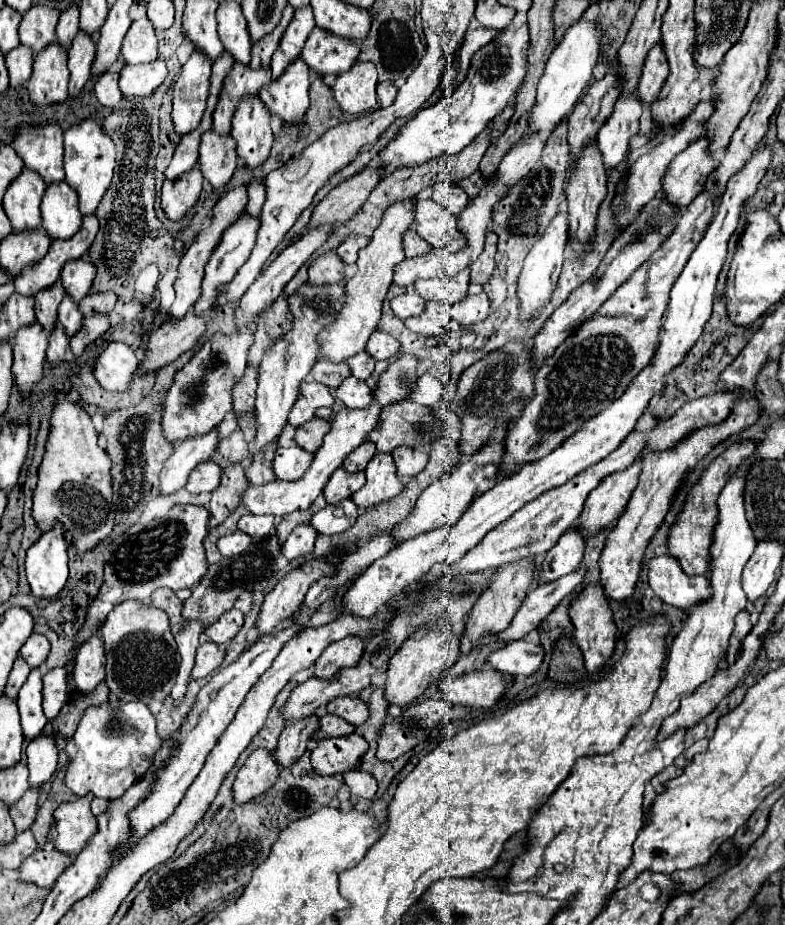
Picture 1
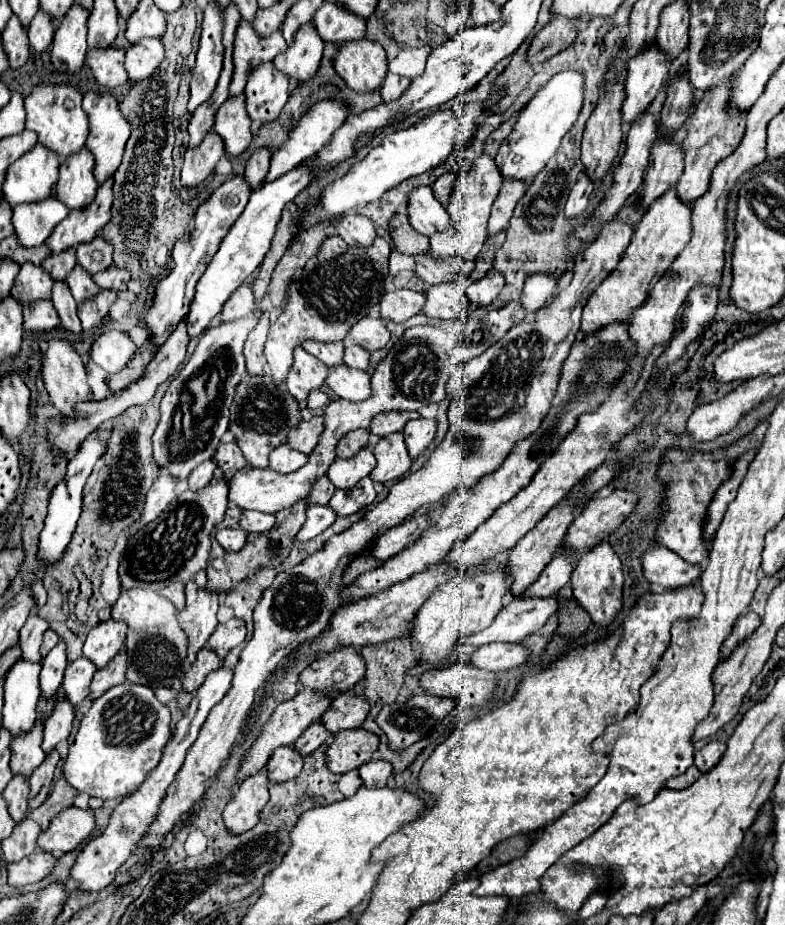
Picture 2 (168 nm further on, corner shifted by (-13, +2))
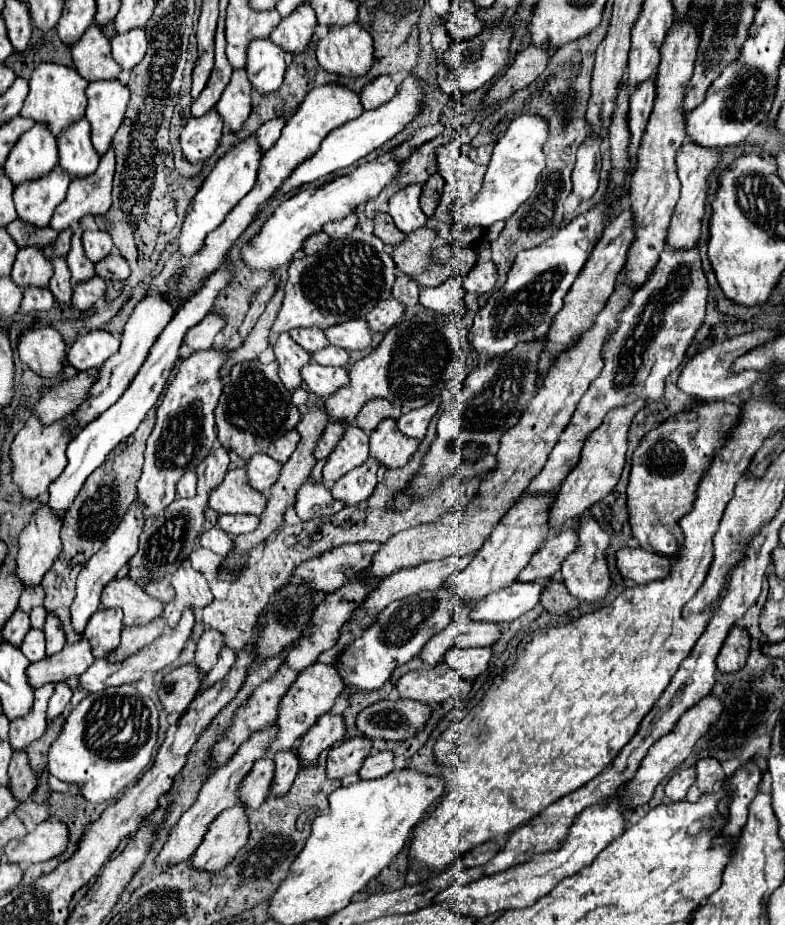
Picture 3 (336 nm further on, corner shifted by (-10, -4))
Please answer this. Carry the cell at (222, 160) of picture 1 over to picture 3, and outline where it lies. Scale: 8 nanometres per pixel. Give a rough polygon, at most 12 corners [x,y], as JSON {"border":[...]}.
{"border":[[235,69],[217,111],[231,131],[251,113],[251,83]]}

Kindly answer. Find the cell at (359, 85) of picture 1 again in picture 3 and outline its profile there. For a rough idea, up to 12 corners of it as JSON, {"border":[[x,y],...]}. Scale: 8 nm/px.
{"border":[[359,25],[329,27],[315,43],[319,65],[363,75],[373,39]]}

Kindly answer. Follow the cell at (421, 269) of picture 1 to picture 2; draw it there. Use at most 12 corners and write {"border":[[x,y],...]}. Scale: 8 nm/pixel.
{"border":[[482,155],[458,177],[446,205],[452,229],[428,255],[476,259],[502,177]]}

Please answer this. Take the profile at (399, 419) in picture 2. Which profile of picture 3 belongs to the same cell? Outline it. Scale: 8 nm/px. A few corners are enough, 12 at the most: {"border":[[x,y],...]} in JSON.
{"border":[[369,399],[355,423],[373,431],[381,419],[399,419],[401,409],[387,399]]}

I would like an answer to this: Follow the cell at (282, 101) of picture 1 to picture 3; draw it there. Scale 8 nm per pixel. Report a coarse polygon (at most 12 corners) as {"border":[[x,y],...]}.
{"border":[[303,3],[273,27],[283,51],[299,53],[311,41],[315,11]]}

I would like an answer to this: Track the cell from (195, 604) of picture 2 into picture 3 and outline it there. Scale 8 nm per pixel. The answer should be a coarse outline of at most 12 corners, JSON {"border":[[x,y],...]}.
{"border":[[189,559],[173,573],[175,597],[163,611],[171,629],[183,607],[213,599],[207,579]]}

